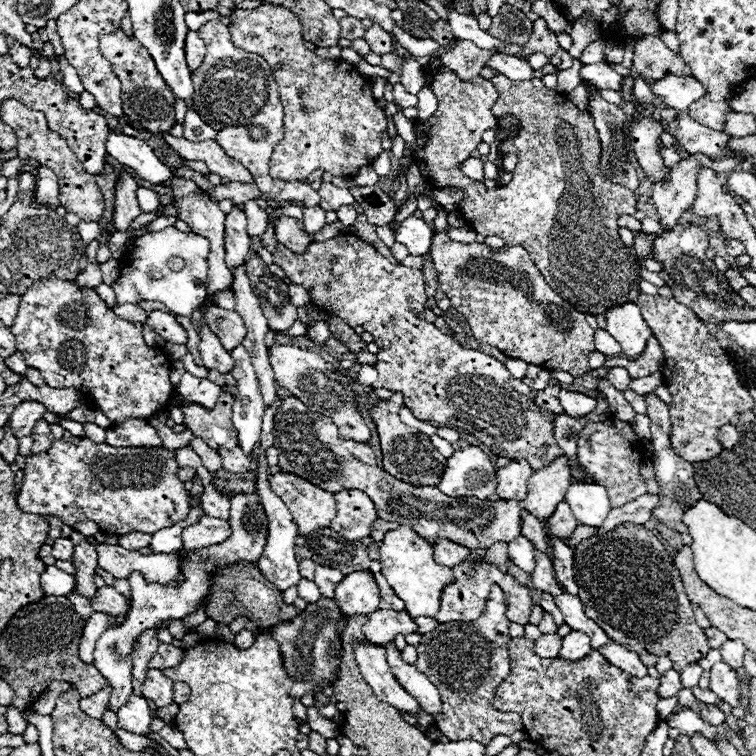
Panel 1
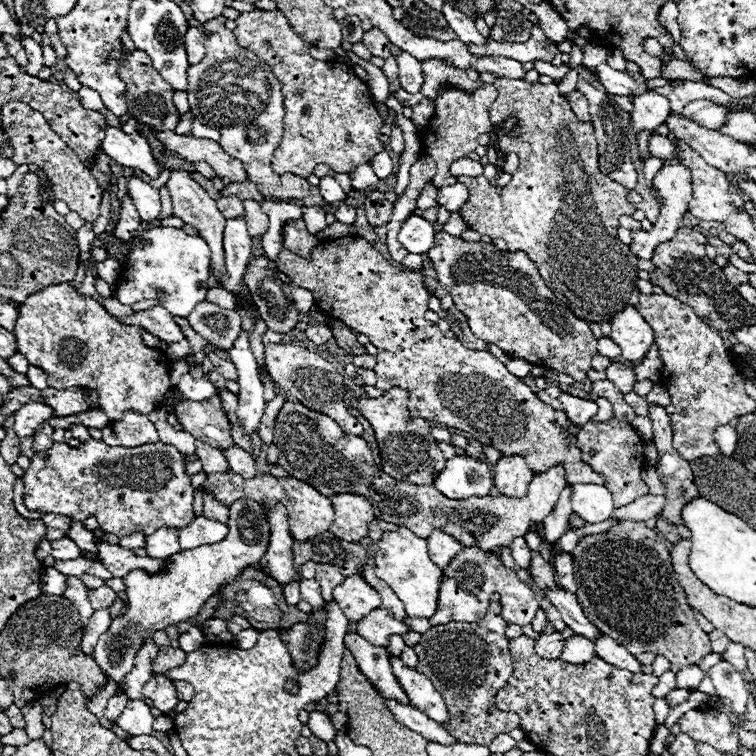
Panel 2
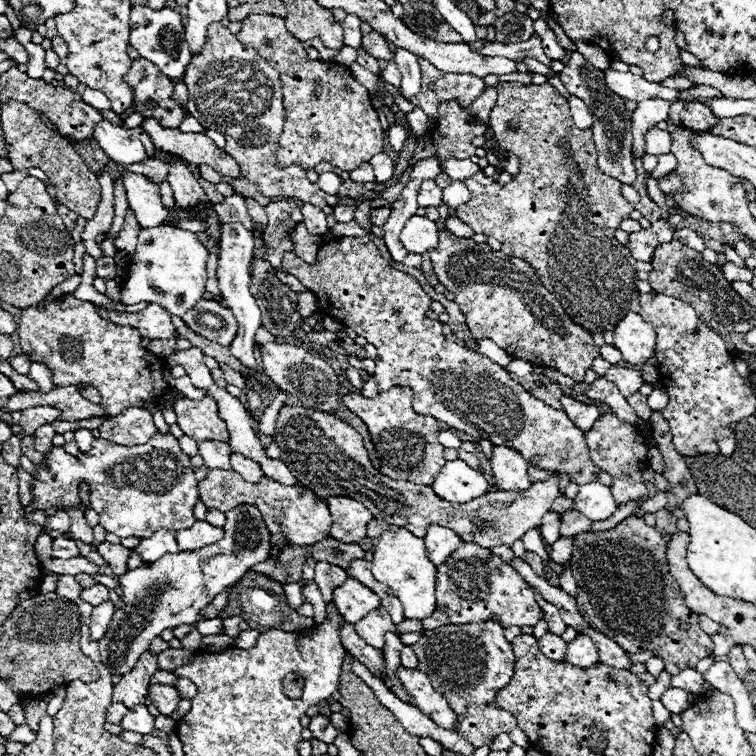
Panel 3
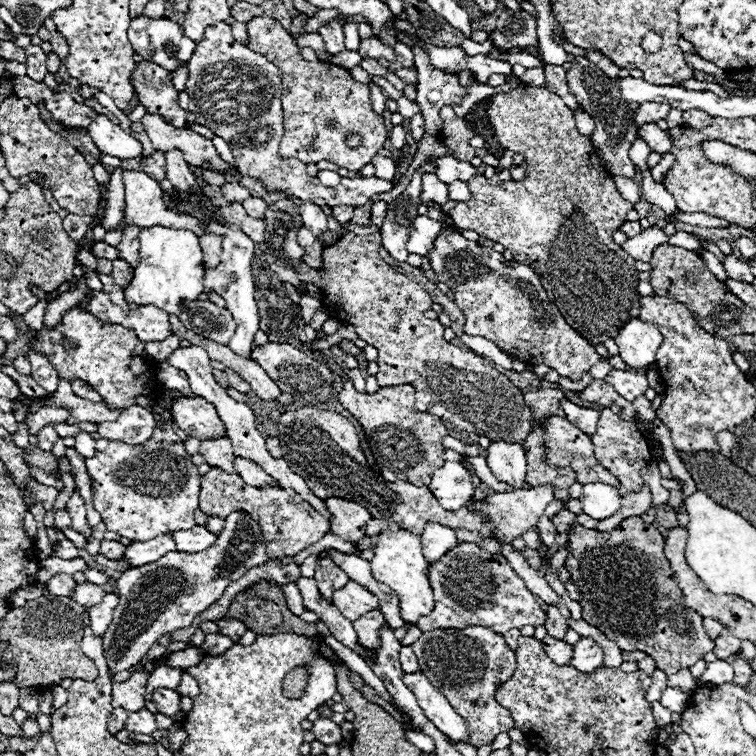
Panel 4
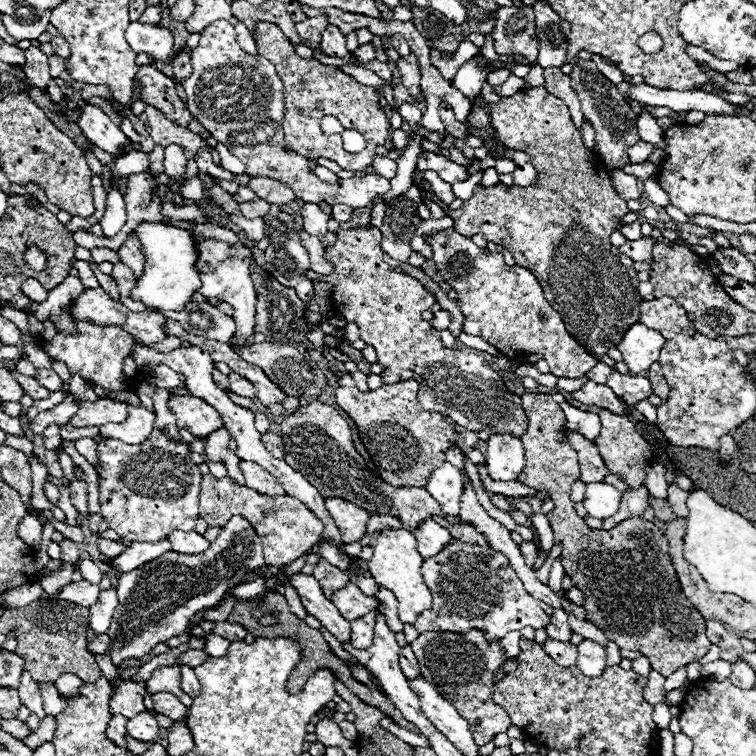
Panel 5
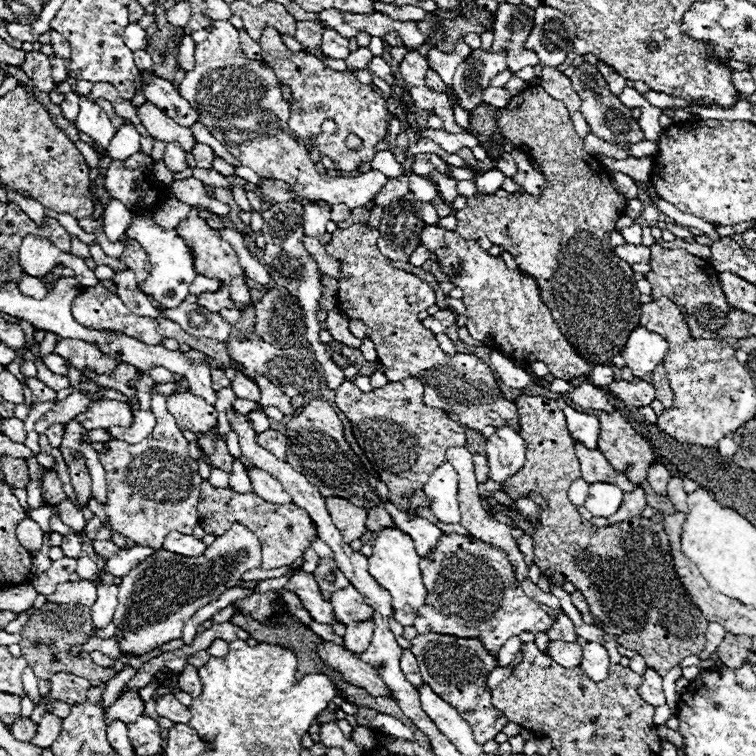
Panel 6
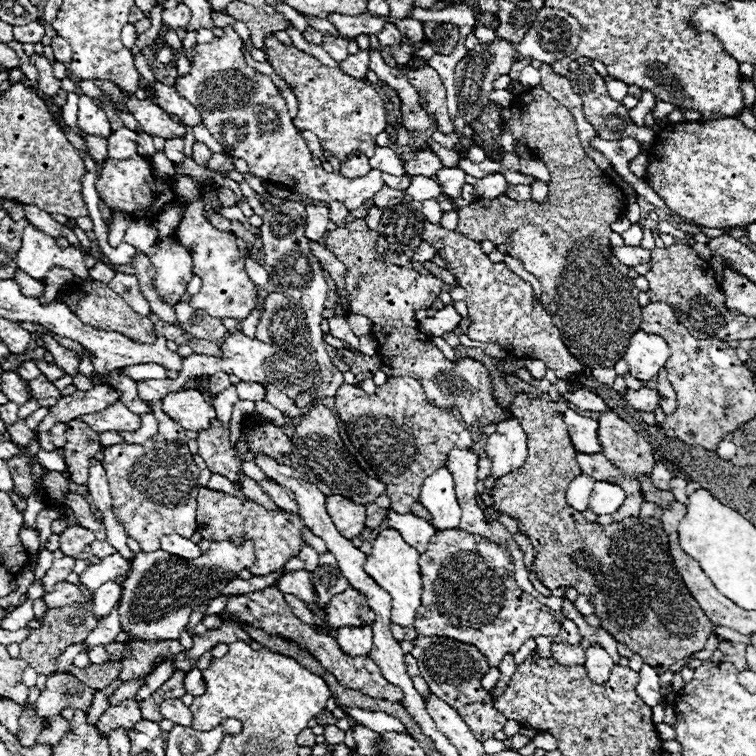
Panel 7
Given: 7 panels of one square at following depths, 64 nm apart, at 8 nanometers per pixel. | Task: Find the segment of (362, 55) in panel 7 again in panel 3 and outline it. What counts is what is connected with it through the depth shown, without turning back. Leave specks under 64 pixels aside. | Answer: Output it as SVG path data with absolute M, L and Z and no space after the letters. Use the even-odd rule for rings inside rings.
M372 30L370 34L366 34L362 38L362 46L366 48L366 52L370 52L378 60L392 60L394 58L392 50L388 48L386 38L380 32L376 32L376 30Z

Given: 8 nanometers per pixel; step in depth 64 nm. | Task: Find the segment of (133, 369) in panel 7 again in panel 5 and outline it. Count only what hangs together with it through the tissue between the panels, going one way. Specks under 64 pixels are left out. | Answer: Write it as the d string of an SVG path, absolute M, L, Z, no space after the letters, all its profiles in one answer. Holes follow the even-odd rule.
M158 364L152 370L152 378L156 382L158 388L166 388L166 390L174 390L174 388L186 388L186 382L180 378L178 372L174 372L172 368L168 368L166 364Z

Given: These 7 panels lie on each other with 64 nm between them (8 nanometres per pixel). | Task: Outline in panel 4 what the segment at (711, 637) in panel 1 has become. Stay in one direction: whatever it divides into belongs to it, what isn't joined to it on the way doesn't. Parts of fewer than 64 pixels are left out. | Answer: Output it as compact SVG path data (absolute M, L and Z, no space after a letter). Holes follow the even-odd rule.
M720 634L714 640L714 644L716 644L714 652L722 660L730 660L730 656L734 656L734 652L740 652L740 640L734 638L732 634Z

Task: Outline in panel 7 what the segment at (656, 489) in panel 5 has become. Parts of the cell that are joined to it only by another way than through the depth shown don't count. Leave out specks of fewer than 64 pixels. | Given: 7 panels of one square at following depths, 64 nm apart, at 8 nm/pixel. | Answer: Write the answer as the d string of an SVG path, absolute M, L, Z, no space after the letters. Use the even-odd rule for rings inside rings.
M656 462L656 466L654 466L652 472L650 472L650 480L654 482L656 488L668 490L668 484L670 484L670 480L672 480L672 474L670 474L670 470L668 470L662 462Z

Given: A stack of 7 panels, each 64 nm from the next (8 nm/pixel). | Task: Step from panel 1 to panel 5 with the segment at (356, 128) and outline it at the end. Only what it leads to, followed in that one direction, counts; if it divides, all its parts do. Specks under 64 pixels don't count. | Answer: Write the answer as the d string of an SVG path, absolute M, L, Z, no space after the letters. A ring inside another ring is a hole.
M258 22L254 26L252 38L256 42L258 54L266 56L274 66L284 82L284 104L286 104L286 116L284 116L284 140L286 146L306 156L308 160L328 158L334 160L340 168L356 172L364 170L372 164L376 156L376 146L382 146L388 136L388 118L384 110L378 108L378 92L372 86L360 84L356 78L344 74L338 66L326 66L318 62L316 58L304 60L296 54L292 42L284 36L284 32L272 24L272 22ZM324 116L334 116L340 120L340 124L346 130L358 130L366 138L366 148L358 154L350 154L342 148L342 136L340 134L324 134L320 128L320 120Z

